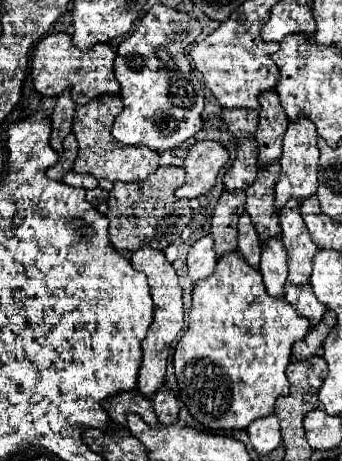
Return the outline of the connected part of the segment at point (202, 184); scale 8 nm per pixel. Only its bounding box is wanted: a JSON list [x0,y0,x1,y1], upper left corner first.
[176,141,228,197]

